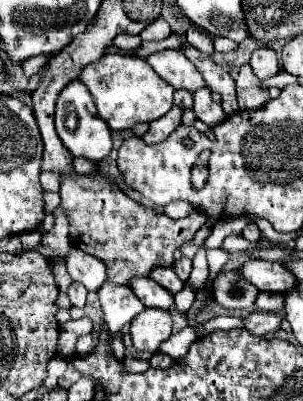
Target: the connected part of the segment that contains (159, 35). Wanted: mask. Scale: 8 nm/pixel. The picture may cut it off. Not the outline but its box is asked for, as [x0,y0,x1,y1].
[140,16,172,40]

